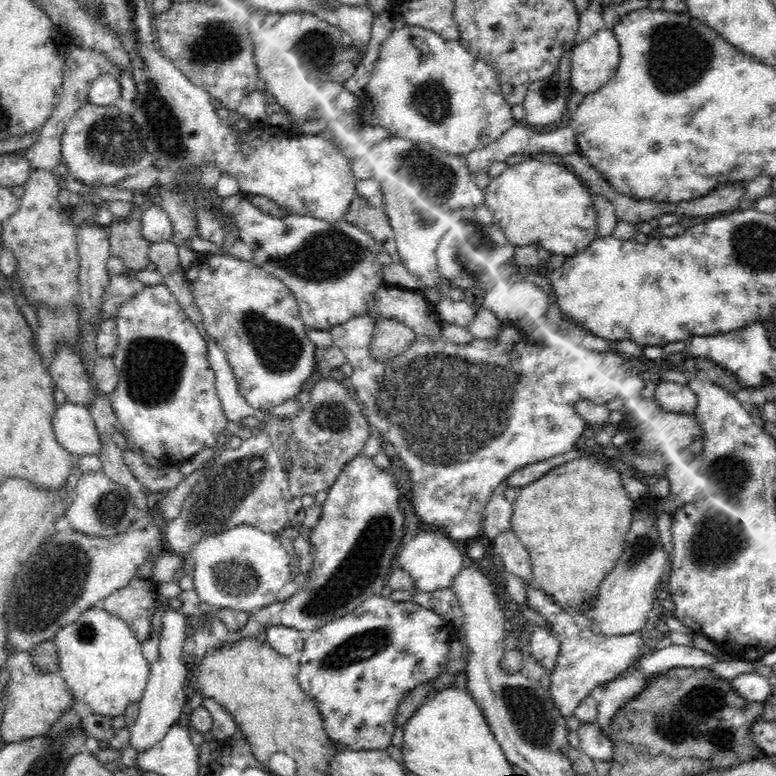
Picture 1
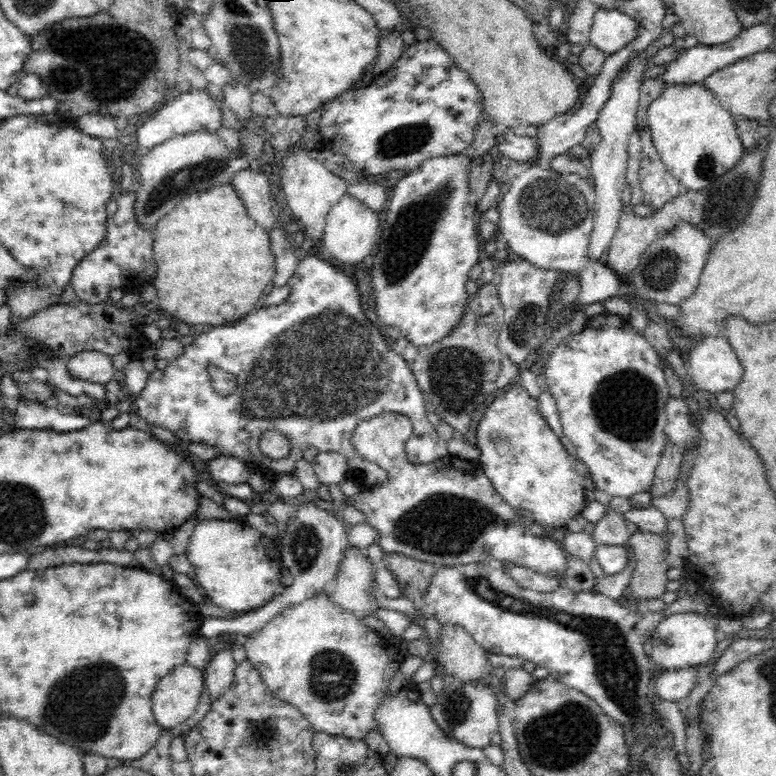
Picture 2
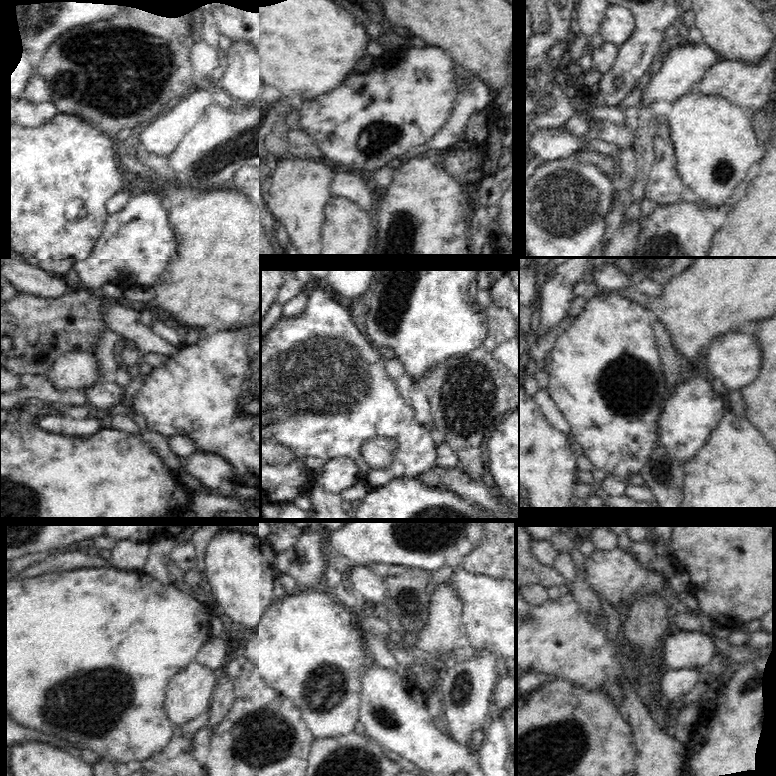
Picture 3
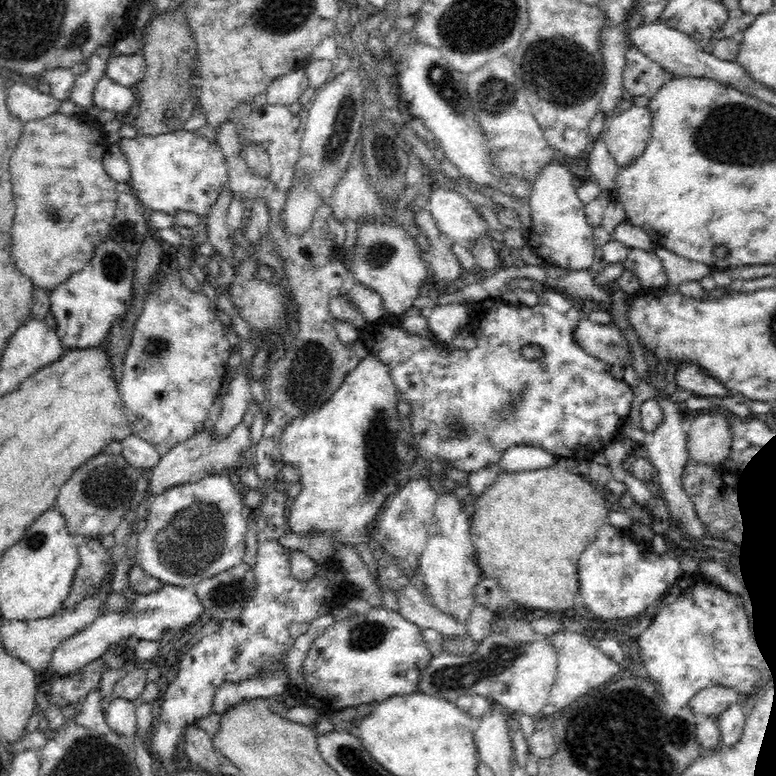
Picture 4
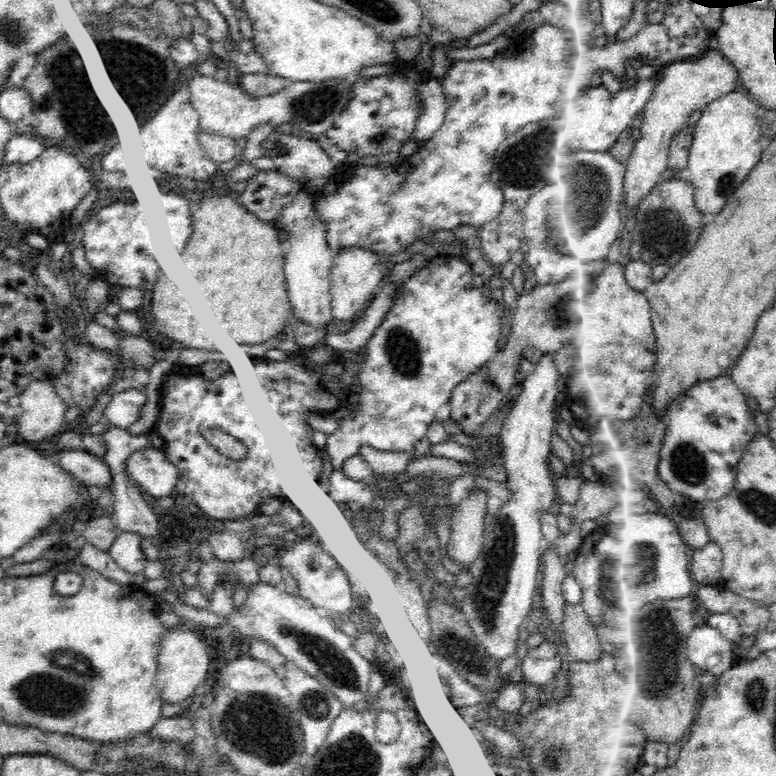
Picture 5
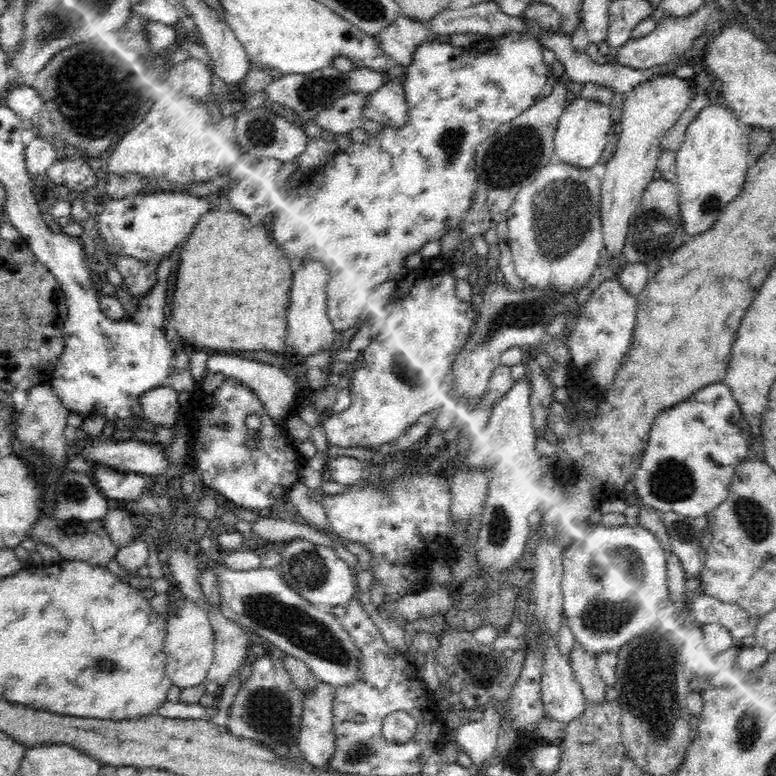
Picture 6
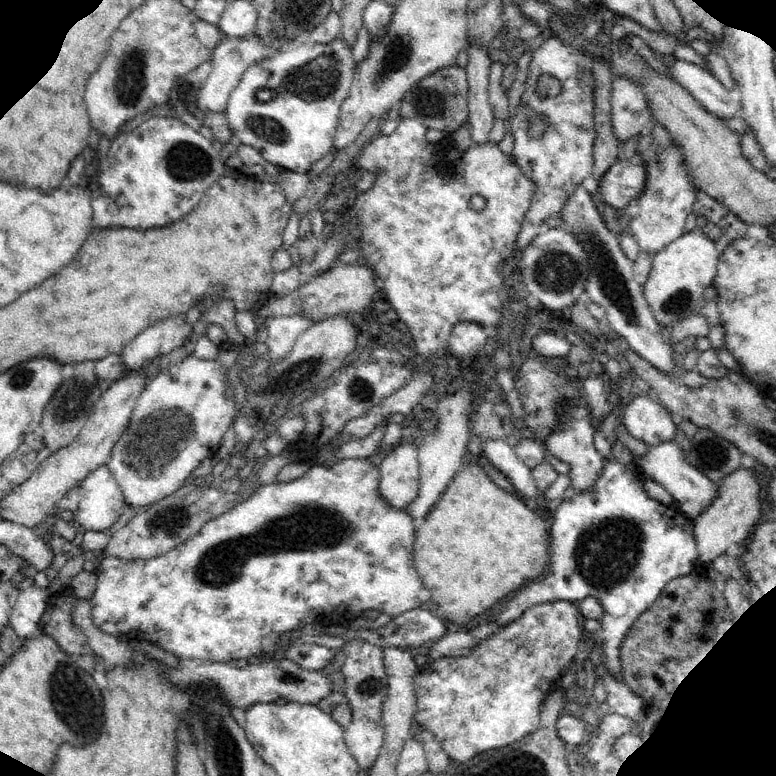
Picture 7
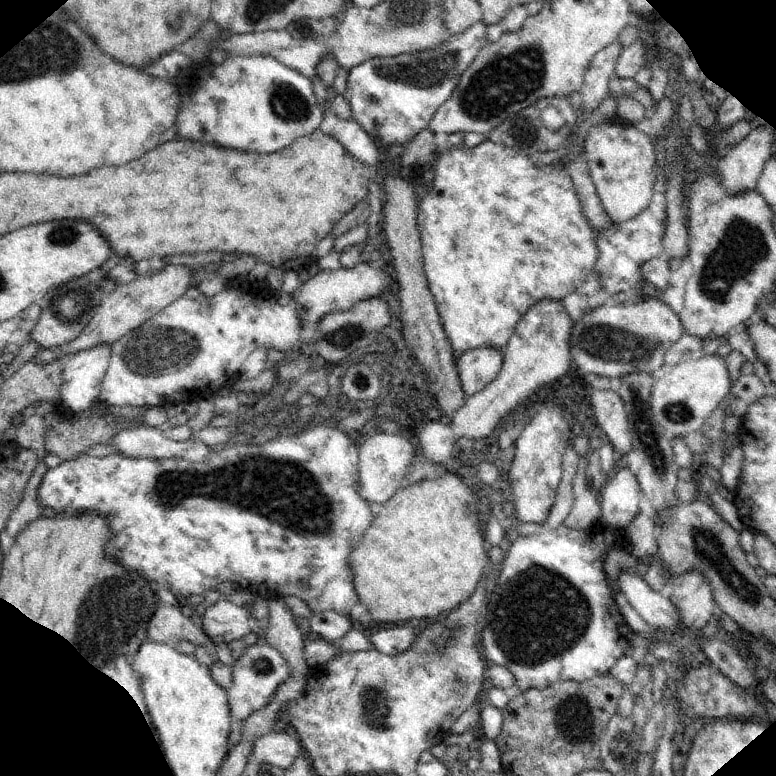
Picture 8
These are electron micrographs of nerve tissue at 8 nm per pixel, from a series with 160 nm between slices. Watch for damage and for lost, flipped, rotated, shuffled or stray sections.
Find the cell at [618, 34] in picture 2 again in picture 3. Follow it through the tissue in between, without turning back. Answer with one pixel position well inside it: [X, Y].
[619, 24]

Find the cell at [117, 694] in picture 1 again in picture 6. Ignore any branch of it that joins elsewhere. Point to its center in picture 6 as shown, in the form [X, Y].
[711, 163]

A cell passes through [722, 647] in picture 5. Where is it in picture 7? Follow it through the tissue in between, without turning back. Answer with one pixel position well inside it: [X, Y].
[239, 18]

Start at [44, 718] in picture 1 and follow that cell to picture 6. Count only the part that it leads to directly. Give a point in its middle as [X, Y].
[652, 108]

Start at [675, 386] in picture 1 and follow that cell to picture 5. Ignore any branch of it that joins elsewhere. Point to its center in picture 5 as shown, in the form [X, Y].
[42, 411]

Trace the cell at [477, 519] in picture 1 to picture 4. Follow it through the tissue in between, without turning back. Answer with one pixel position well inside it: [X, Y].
[467, 406]

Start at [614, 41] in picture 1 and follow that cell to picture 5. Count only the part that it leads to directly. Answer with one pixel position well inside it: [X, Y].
[183, 662]

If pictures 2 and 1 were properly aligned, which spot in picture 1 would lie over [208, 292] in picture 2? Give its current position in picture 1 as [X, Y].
[574, 484]

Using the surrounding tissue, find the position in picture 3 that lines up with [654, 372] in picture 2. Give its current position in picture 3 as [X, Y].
[656, 361]

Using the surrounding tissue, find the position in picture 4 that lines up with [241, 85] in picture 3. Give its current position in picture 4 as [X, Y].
[500, 710]

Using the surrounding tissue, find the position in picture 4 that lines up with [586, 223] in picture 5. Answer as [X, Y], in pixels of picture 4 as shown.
[181, 512]

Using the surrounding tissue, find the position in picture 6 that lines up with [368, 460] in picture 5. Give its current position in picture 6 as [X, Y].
[360, 463]

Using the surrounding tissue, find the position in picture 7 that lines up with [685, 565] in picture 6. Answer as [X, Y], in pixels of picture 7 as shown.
[210, 85]

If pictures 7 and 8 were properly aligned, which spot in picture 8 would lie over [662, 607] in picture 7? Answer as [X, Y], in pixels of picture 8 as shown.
[565, 690]

